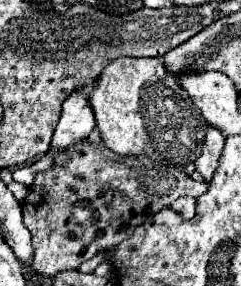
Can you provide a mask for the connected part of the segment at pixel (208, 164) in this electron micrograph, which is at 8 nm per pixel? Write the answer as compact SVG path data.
M208 127L206 139L204 139L204 145L202 145L202 153L200 153L200 157L194 161L196 169L202 173L202 177L204 177L208 183L212 181L212 173L214 173L214 169L218 167L218 159L220 159L222 147L224 147L224 137L222 137L222 133L220 133L216 127Z

